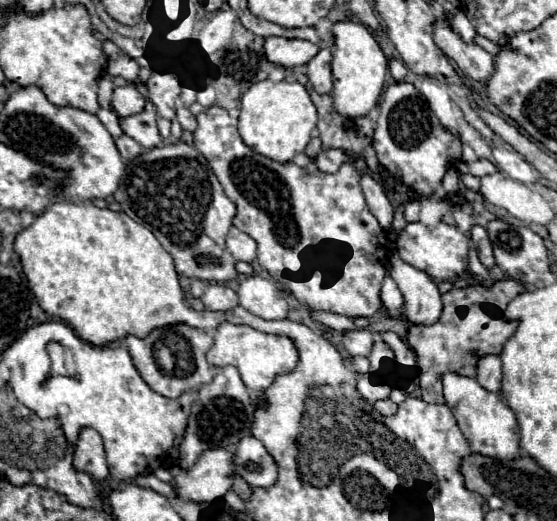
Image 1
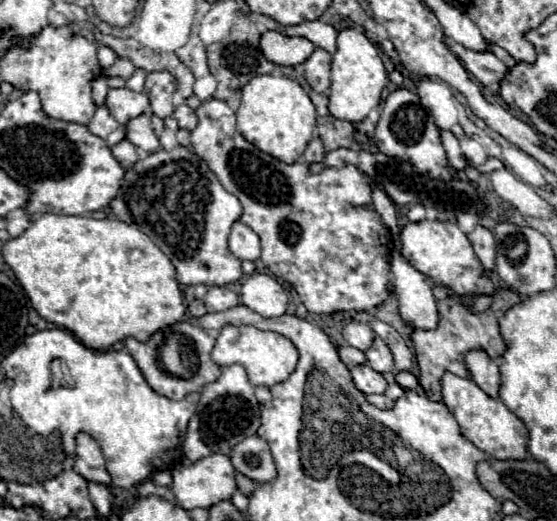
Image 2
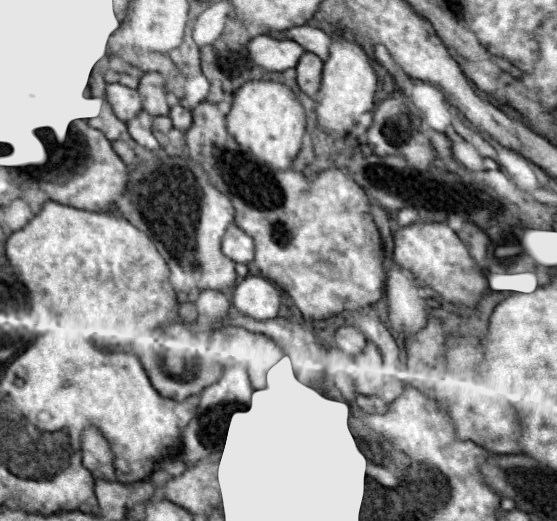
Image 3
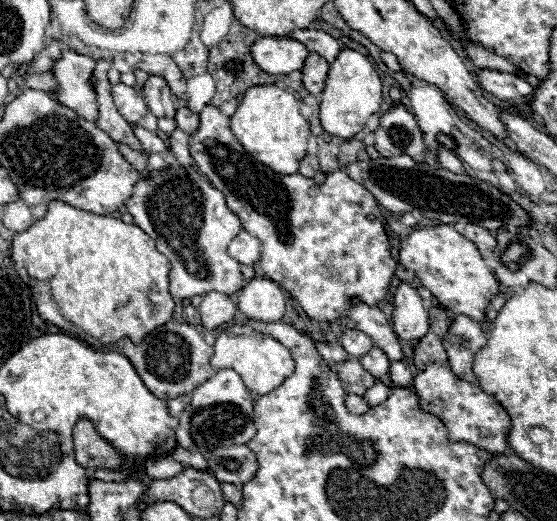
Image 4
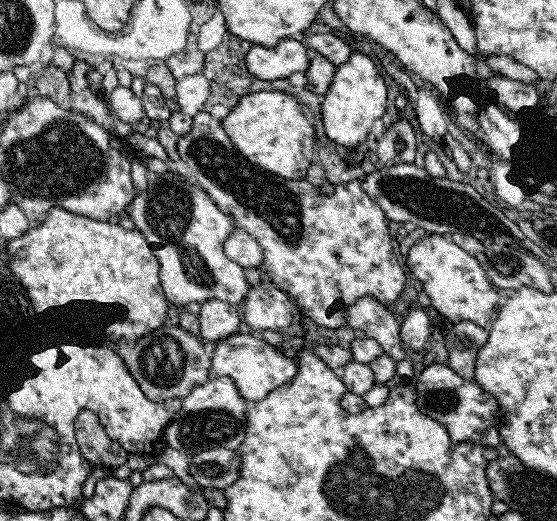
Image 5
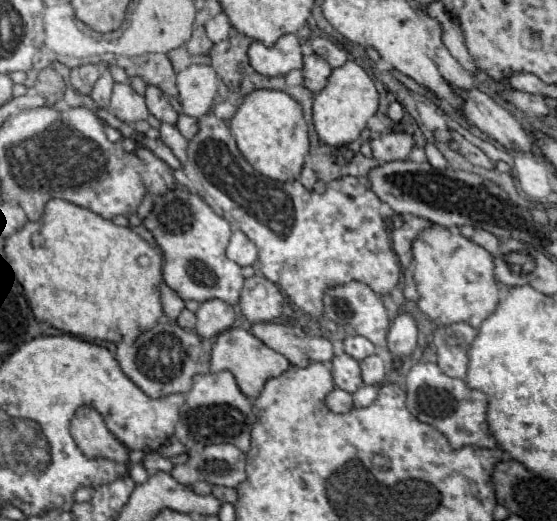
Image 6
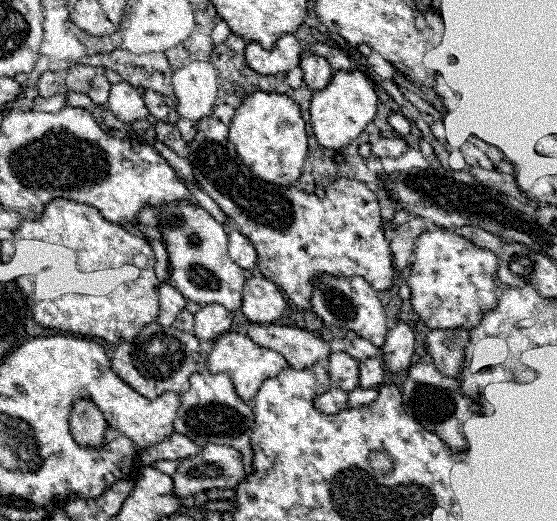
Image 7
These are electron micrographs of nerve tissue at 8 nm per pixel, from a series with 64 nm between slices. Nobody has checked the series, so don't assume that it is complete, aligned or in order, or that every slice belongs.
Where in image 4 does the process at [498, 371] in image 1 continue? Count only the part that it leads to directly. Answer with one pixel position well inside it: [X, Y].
[466, 338]

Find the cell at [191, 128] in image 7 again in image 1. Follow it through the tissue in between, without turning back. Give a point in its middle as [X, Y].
[187, 121]

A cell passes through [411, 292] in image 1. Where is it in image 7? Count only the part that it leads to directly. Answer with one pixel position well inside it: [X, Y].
[400, 342]

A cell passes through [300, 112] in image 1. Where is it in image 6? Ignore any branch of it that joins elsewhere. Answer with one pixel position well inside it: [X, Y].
[269, 128]

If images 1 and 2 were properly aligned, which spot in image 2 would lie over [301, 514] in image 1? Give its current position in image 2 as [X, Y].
[303, 508]

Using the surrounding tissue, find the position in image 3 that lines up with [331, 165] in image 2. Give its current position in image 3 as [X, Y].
[324, 168]

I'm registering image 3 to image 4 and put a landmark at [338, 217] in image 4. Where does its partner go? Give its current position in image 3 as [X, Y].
[332, 216]

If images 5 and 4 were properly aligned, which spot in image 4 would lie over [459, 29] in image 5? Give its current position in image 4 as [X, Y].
[451, 33]

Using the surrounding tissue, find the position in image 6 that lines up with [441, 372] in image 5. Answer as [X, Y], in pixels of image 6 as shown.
[435, 372]

